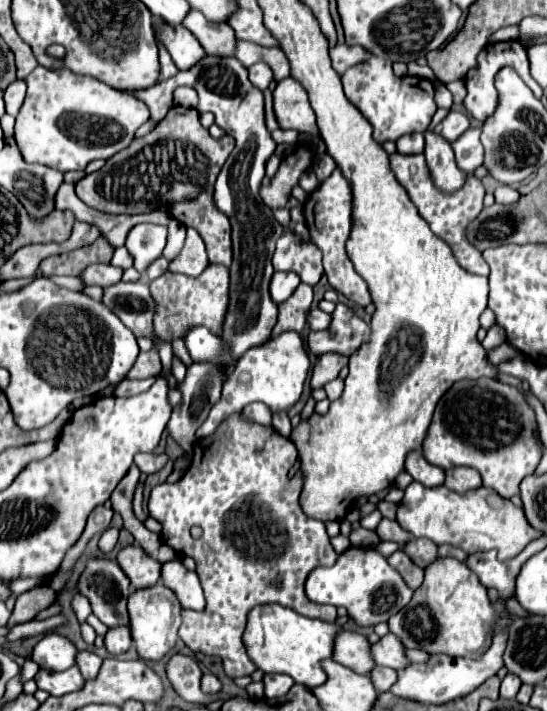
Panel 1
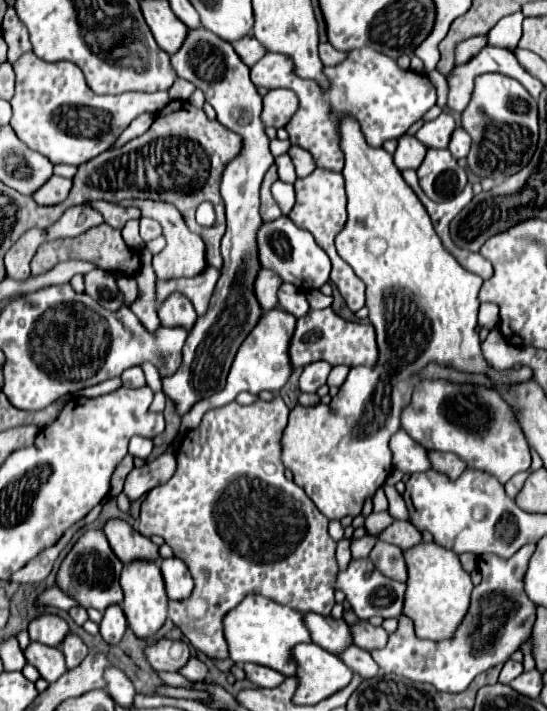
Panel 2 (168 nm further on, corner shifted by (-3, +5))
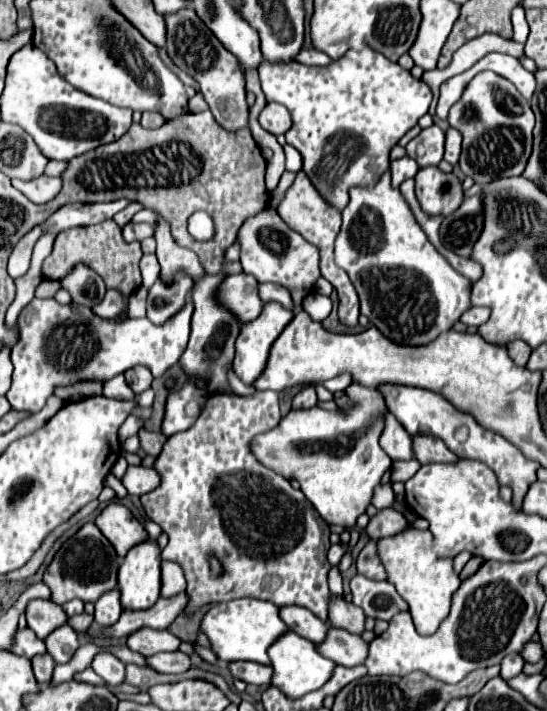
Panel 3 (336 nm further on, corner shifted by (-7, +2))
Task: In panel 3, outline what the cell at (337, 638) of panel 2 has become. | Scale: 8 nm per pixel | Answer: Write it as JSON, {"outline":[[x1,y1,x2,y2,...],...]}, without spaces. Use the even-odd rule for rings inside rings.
{"outline":[[297,605,279,607,279,617,281,617,281,621,285,621,285,625,291,631,295,631,297,635,301,635,313,643,317,643,317,641,321,641,321,637,325,637,327,623,313,617,313,613,309,613,305,607,297,607]]}

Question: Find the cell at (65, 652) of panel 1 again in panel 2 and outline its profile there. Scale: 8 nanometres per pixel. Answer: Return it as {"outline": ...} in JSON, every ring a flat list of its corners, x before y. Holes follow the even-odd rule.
{"outline":[[45,614,45,616,35,618,29,624,29,636,31,636,31,640,47,644,47,646,53,646,53,648,59,646,65,640,67,634,69,634,69,626,59,616]]}

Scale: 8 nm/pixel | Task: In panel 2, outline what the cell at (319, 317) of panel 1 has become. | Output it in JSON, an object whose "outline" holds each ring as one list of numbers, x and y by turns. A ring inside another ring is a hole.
{"outline":[[283,284,279,290,279,306,291,312,295,318,303,318,311,312,309,302,303,292,299,292,293,284]]}

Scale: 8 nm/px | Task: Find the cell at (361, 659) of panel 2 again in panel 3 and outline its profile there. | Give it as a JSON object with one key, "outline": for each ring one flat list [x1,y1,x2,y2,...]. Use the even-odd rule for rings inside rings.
{"outline":[[329,625,325,639,321,643,315,643,315,649,323,657,337,661,337,665,345,667,361,665,367,657,367,643,359,635,353,635,345,629,337,629,333,625]]}

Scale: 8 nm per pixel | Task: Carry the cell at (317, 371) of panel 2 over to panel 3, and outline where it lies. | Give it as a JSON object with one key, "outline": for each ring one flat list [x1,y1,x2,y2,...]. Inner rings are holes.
{"outline":[[303,387,295,397,293,397,293,409,311,409,317,405,317,395,313,387]]}

